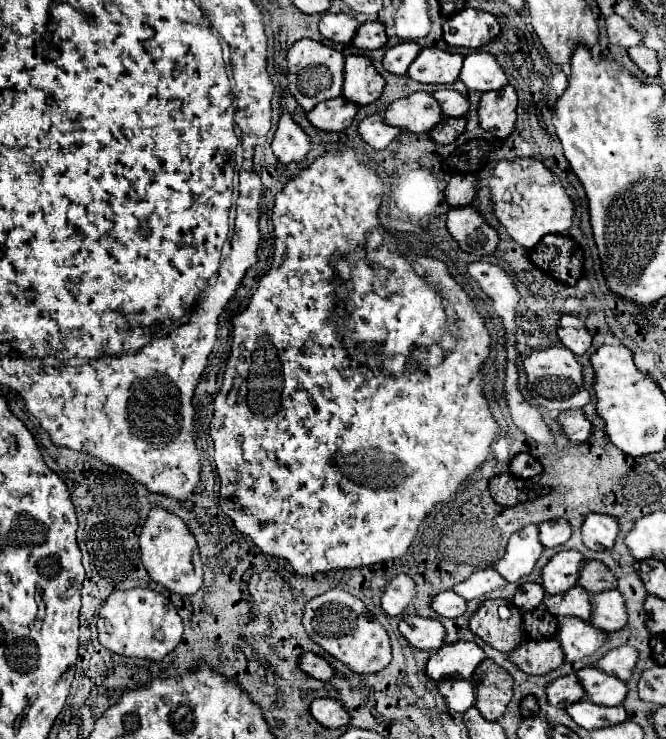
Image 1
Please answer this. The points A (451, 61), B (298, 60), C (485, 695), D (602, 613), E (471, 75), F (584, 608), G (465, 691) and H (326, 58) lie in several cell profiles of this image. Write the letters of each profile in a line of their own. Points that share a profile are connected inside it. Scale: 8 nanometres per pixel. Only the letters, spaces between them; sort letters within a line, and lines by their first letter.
A
B H
C
D
E
F
G

